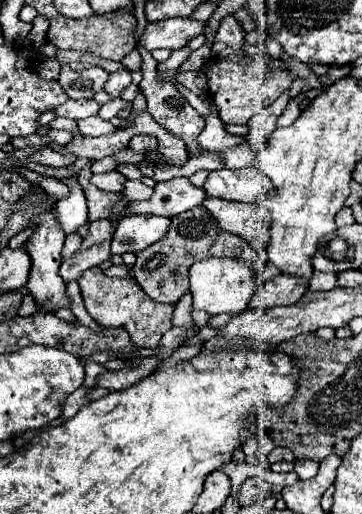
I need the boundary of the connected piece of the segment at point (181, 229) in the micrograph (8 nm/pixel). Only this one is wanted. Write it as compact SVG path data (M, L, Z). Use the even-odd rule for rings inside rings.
M194 207L186 213L174 215L170 219L170 227L160 239L160 243L154 243L152 247L140 251L136 255L136 263L132 267L134 279L144 289L146 295L150 295L158 303L170 303L176 305L186 293L188 293L188 269L192 263L208 257L228 257L228 259L242 259L252 267L254 273L262 273L266 269L266 261L238 235L232 235L228 231L222 231L214 219L204 211L204 207Z

